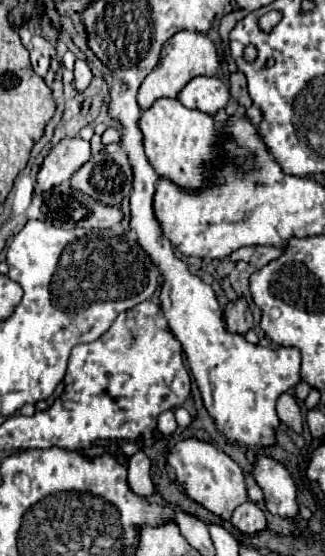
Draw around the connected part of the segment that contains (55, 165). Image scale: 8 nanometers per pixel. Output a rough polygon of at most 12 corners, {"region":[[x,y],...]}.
{"region":[[63,138],[45,156],[35,182],[43,192],[91,158],[91,144]]}

